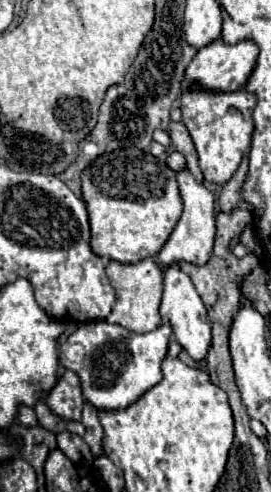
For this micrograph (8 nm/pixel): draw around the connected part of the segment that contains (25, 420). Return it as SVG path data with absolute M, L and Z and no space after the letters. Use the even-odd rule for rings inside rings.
M19 406L17 412L19 412L17 418L19 418L19 422L21 422L23 426L33 426L33 422L37 422L33 408L29 408L29 406Z

